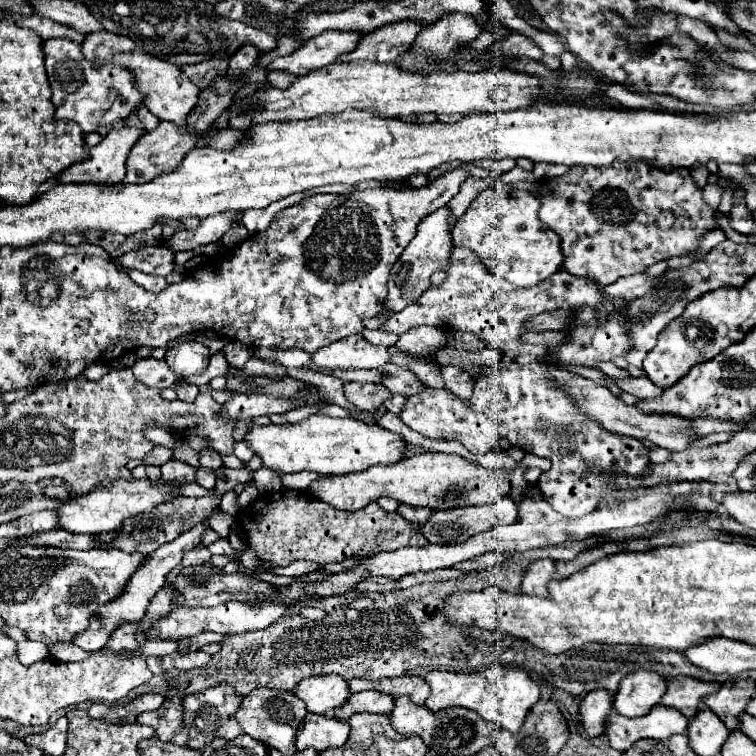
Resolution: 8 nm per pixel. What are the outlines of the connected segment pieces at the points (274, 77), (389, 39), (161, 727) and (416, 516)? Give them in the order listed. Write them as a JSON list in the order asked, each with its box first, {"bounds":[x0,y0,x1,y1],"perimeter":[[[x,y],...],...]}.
[{"bounds":[267,72,297,90],"perimeter":[[[267,72],[269,84],[271,84],[271,86],[277,86],[277,88],[281,88],[281,90],[289,88],[289,86],[295,82],[295,78],[297,78],[297,76],[293,76],[293,74],[289,74],[289,72]]]},{"bounds":[341,22,421,62],"perimeter":[[[395,22],[389,26],[381,26],[373,30],[357,42],[357,50],[343,54],[341,62],[351,60],[375,60],[375,62],[395,62],[401,54],[405,54],[413,42],[413,38],[421,32],[421,24],[417,22]]]},{"bounds":[137,700,187,746],"perimeter":[[[165,700],[165,706],[161,706],[161,710],[141,714],[141,718],[137,718],[137,722],[151,726],[155,730],[155,736],[161,742],[171,742],[177,746],[185,746],[185,742],[187,742],[181,700]]]},{"bounds":[397,504,431,524],"perimeter":[[[401,504],[397,510],[405,520],[413,522],[413,524],[423,524],[427,522],[427,518],[431,516],[429,508],[417,508],[417,506],[409,506],[409,504]]]}]

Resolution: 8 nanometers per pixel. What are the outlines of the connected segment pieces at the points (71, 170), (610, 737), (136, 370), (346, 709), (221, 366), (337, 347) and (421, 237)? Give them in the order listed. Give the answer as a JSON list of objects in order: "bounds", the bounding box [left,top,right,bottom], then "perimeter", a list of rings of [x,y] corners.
[{"bounds":[57,128,143,184],"perimeter":[[[135,128],[111,130],[97,146],[89,150],[91,158],[77,162],[63,170],[57,180],[61,184],[69,182],[121,182],[125,178],[125,162],[133,144],[143,132]]]},{"bounds":[605,706,687,752],"perimeter":[[[655,706],[651,714],[641,718],[625,718],[621,714],[611,714],[605,720],[605,736],[609,746],[619,752],[629,750],[641,738],[657,738],[665,740],[673,734],[681,734],[687,730],[687,718],[673,708]]]},{"bounds":[133,358,177,390],"perimeter":[[[155,358],[137,360],[133,366],[133,374],[145,386],[159,390],[173,386],[177,380],[177,374],[173,374],[173,370],[165,364],[165,360],[155,360]]]},{"bounds":[333,690,393,720],"perimeter":[[[377,690],[351,694],[343,706],[333,710],[333,716],[337,720],[349,720],[351,714],[357,712],[371,712],[371,714],[391,714],[393,710],[393,698],[389,694],[381,694]]]},{"bounds":[183,352,229,386],"perimeter":[[[217,352],[215,356],[211,356],[211,360],[209,360],[209,366],[207,366],[207,370],[205,370],[203,374],[189,376],[189,378],[183,378],[183,380],[185,380],[187,384],[201,386],[201,384],[207,384],[207,382],[211,382],[211,380],[213,380],[213,378],[217,378],[217,376],[225,376],[225,374],[227,374],[227,370],[229,370],[229,364],[227,364],[227,360],[225,360],[223,352]]]},{"bounds":[307,334,393,372],"perimeter":[[[361,334],[343,338],[333,342],[333,346],[325,346],[317,350],[307,364],[311,370],[319,372],[323,368],[377,368],[391,362],[393,352],[383,346],[369,344]]]},{"bounds":[379,208,453,314],"perimeter":[[[439,208],[433,214],[429,214],[427,218],[423,218],[417,226],[417,234],[415,238],[409,242],[409,246],[403,250],[401,258],[393,264],[391,272],[389,272],[389,294],[385,298],[385,306],[381,308],[379,314],[387,314],[387,312],[401,312],[405,306],[417,302],[417,298],[431,286],[429,278],[435,270],[449,268],[449,252],[453,248],[451,242],[451,234],[449,234],[449,226],[447,226],[447,218],[449,218],[449,208]]]}]

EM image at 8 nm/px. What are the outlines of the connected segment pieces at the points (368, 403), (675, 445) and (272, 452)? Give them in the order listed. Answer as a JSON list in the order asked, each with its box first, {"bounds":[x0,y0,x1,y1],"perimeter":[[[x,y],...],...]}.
[{"bounds":[345,382,391,412],"perimeter":[[[347,382],[345,396],[351,404],[359,410],[375,412],[385,400],[391,398],[391,392],[383,384],[361,384],[361,382]]]},{"bounds":[553,368,697,452],"perimeter":[[[555,368],[553,370],[553,380],[559,382],[559,386],[565,386],[565,392],[567,394],[573,394],[573,398],[577,398],[577,402],[581,402],[581,410],[585,410],[585,414],[589,414],[591,418],[597,418],[597,422],[601,422],[601,426],[605,426],[605,430],[609,430],[609,432],[633,436],[633,438],[639,438],[639,440],[641,438],[647,438],[655,446],[661,446],[661,448],[665,448],[669,452],[683,450],[693,440],[697,440],[697,438],[691,438],[689,436],[689,426],[679,416],[643,414],[635,406],[623,404],[617,396],[613,396],[609,392],[609,388],[605,388],[605,386],[601,386],[601,384],[597,384],[593,380],[583,378],[583,376],[577,376],[577,374],[567,372],[563,368]]]},{"bounds":[243,414,405,476],"perimeter":[[[311,414],[309,418],[297,424],[269,424],[269,426],[251,426],[243,440],[261,458],[265,468],[271,468],[277,474],[287,472],[317,472],[323,476],[361,472],[375,464],[393,464],[399,462],[405,454],[405,440],[385,428],[369,426],[355,418],[331,418],[323,414]]]}]

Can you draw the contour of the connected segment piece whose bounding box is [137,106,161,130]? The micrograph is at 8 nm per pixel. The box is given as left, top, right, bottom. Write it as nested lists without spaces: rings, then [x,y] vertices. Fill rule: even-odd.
[[[141,106],[141,108],[139,108],[137,116],[139,116],[139,120],[145,124],[145,128],[147,128],[147,130],[153,130],[153,128],[161,122],[161,120],[159,120],[155,114],[151,114],[145,106]]]

